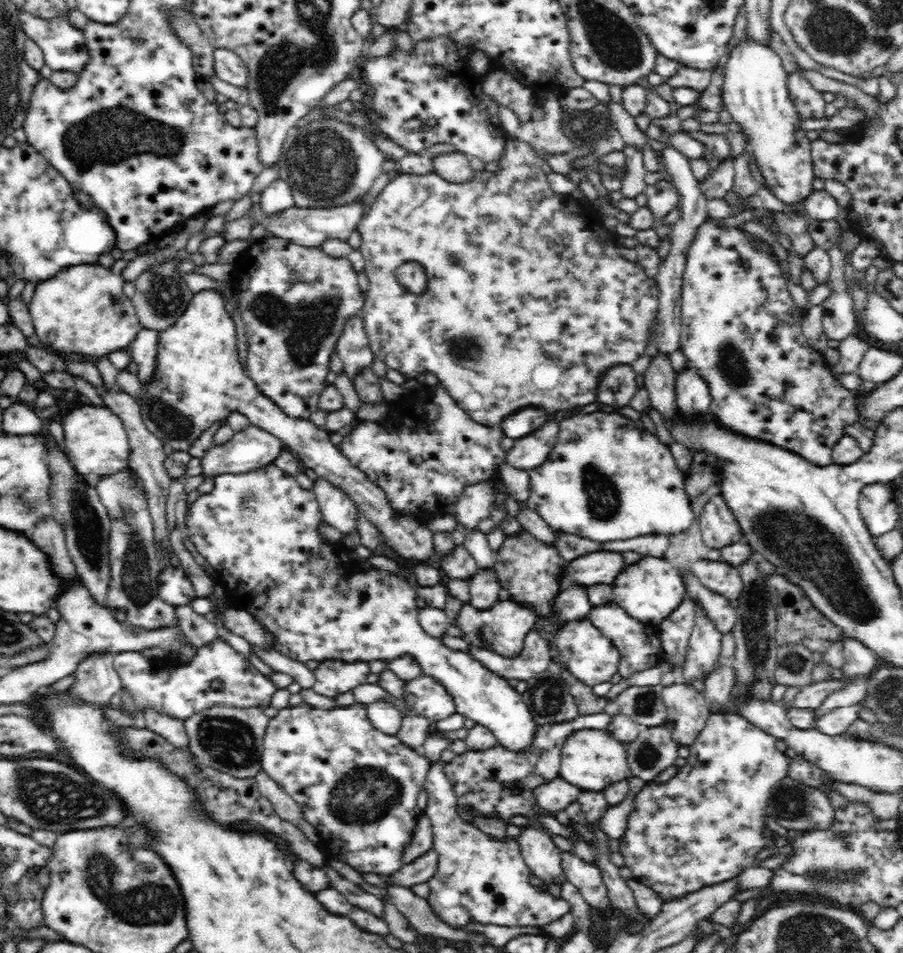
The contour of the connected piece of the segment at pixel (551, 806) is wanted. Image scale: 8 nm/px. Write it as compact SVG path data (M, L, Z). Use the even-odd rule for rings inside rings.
M558 777L534 788L534 797L538 806L550 813L550 816L556 816L559 811L568 808L572 801L576 801L582 792L578 786Z

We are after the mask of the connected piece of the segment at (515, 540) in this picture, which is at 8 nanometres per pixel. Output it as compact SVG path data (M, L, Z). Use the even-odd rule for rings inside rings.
M523 530L515 535L505 536L500 550L495 552L495 571L497 582L505 591L506 597L528 605L534 609L536 618L551 615L553 598L560 592L558 575L561 574L562 564L565 560L560 557L555 546L548 546L535 535Z

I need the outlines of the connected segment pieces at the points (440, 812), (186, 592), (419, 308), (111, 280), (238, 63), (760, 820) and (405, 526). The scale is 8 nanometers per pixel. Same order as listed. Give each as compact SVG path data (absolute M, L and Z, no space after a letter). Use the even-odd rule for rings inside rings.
M443 761L431 764L423 787L428 793L424 814L431 821L433 848L437 852L437 871L428 882L430 896L426 899L434 914L450 927L464 929L469 922L485 925L542 927L569 912L571 906L564 898L555 898L548 890L530 884L531 867L524 862L517 839L511 835L500 839L497 836L486 834L459 815L455 787L448 781L444 766Z
M161 566L157 580L159 597L174 608L184 604L190 605L197 597L191 580L180 567Z
M514 138L514 140L508 140L506 144L506 152L501 153L501 157L498 159L498 166L500 170L498 172L476 172L474 178L468 178L461 183L448 182L448 179L442 178L434 170L428 174L424 173L421 175L410 174L410 173L401 173L396 175L392 180L384 187L382 192L378 194L376 200L372 204L370 210L365 213L365 215L357 222L355 230L360 232L362 244L359 246L359 251L363 254L365 260L365 268L363 269L366 273L366 276L370 280L370 286L366 290L364 308L361 310L361 318L364 321L364 329L369 341L370 349L372 353L383 360L386 366L398 370L402 373L409 381L410 386L415 385L416 378L422 372L433 372L440 382L443 382L443 385L447 387L448 393L451 394L451 397L455 400L456 405L459 408L464 410L464 413L473 421L484 426L494 426L502 423L502 420L505 420L508 416L512 414L519 413L521 409L528 409L529 407L536 407L543 409L546 414L556 414L559 411L568 411L576 409L579 407L584 407L592 402L596 403L596 384L600 384L602 376L604 376L604 368L612 368L612 366L618 366L618 364L624 364L625 366L631 366L632 360L638 360L640 356L646 355L646 344L648 344L648 338L652 336L652 330L654 326L657 326L656 320L658 320L658 306L659 306L659 297L660 292L657 288L655 278L649 278L638 262L626 261L618 253L618 247L614 245L613 239L615 233L610 234L604 226L602 226L602 215L600 215L600 210L589 202L586 204L586 198L581 196L581 199L578 200L578 206L574 204L574 200L564 200L565 195L558 194L550 188L550 184L546 179L546 175L542 172L543 159L538 157L538 153L534 151L532 145L520 141L520 139ZM406 262L418 262L422 265L422 269L426 272L426 277L428 277L428 286L426 286L426 292L424 294L411 294L408 289L396 285L395 271L398 267Z
M80 263L80 266L65 267L64 270L57 271L56 275L38 283L29 305L35 329L35 342L61 357L68 355L94 361L116 350L126 349L136 339L143 326L137 318L130 298L123 292L124 283L121 276L116 276L110 269L98 263Z
M217 48L213 52L215 76L221 81L246 88L248 68L244 61L232 50Z
M711 713L700 734L689 746L690 756L686 758L686 764L679 768L676 776L662 784L646 783L642 791L638 792L636 800L634 800L634 809L630 814L630 820L628 820L628 829L619 840L618 850L624 858L624 866L631 870L632 878L656 891L662 898L662 902L665 903L666 901L678 900L678 898L682 898L686 894L692 894L692 892L696 892L696 890L700 890L704 886L712 886L712 884L732 880L742 873L745 868L754 867L756 864L754 855L776 840L771 837L765 823L766 808L775 787L787 778L791 762L789 752L783 753L776 749L776 740L777 738L774 735L754 726L739 713Z
M204 289L198 294L193 294L189 300L188 307L185 312L176 320L168 330L159 332L158 357L156 358L156 374L148 384L144 384L141 388L140 399L144 399L145 404L141 406L141 416L146 428L156 435L162 444L170 445L174 451L190 451L196 450L196 440L209 426L217 421L225 421L232 412L238 412L247 418L250 423L256 425L266 432L274 434L278 437L299 460L301 460L308 468L311 468L332 485L340 487L344 493L348 493L356 508L364 515L370 523L378 527L383 545L392 548L400 557L404 559L414 559L418 562L427 563L428 560L439 559L440 566L450 579L468 580L476 571L477 562L468 553L463 546L457 548L448 555L438 556L434 552L433 533L426 528L425 523L421 523L413 515L412 518L400 518L398 513L389 505L386 500L385 492L376 486L372 481L368 480L361 470L350 464L350 461L341 453L339 447L330 441L330 434L319 426L314 425L309 419L292 418L285 414L284 410L277 406L266 395L259 392L259 387L246 376L246 369L238 360L238 348L236 348L236 326L234 320L230 318L230 314L226 312L224 306L224 298L214 292L214 289Z

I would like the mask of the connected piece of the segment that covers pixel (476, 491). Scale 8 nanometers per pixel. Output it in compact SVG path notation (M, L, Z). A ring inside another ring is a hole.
M484 481L468 485L456 502L453 512L463 528L477 530L480 521L491 516L491 504L495 501L496 494L492 483Z

